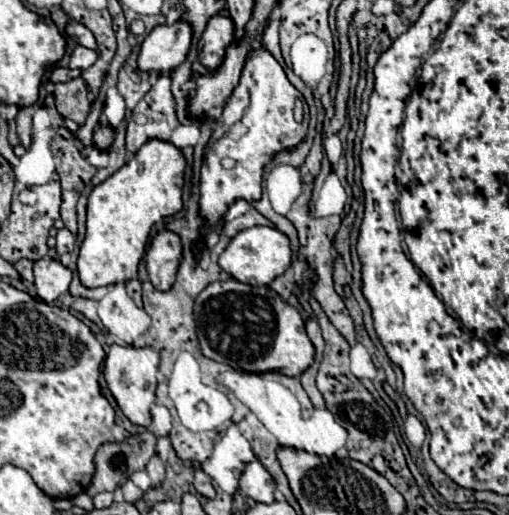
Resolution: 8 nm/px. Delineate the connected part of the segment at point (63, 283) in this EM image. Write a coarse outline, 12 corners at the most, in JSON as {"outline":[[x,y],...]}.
{"outline":[[53,258],[33,264],[37,296],[53,304],[69,290],[71,270]]}

